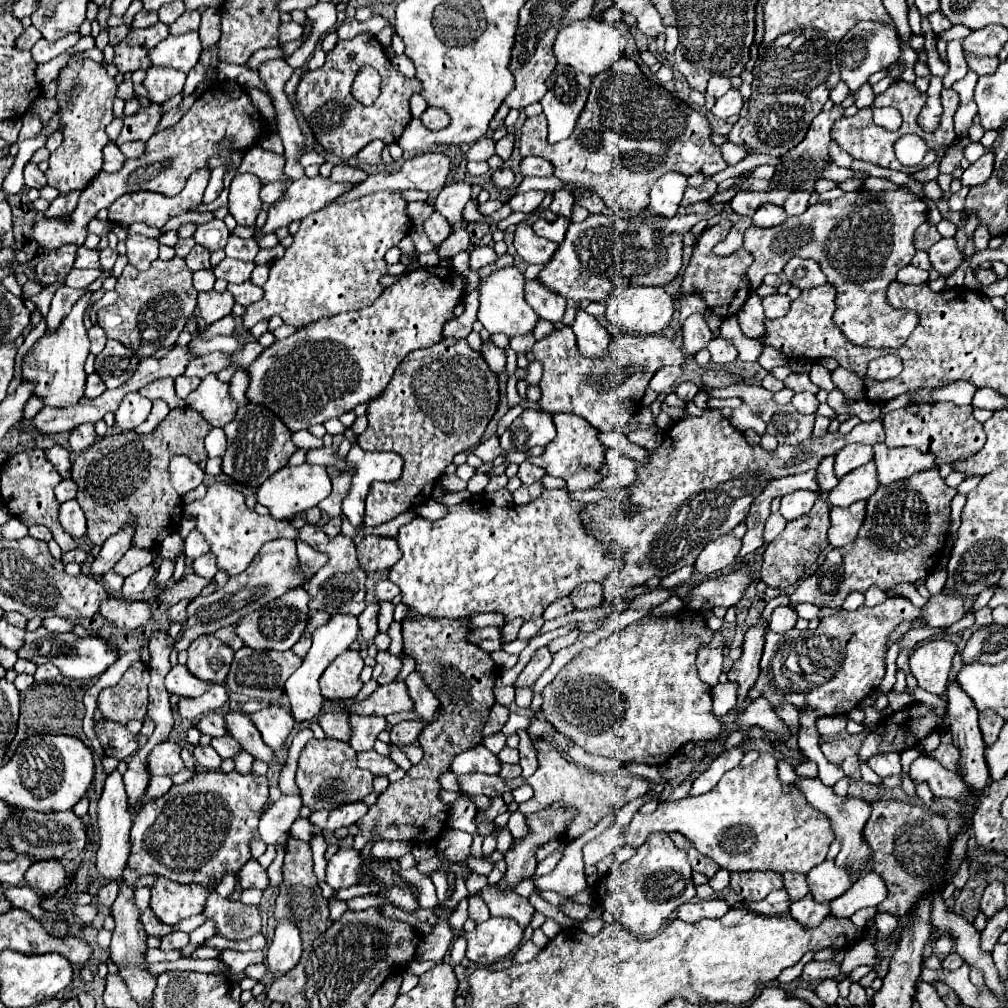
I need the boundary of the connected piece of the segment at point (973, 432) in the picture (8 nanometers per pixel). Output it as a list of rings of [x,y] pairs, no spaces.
[[[932,403],[932,405],[910,405],[892,413],[886,413],[884,419],[886,445],[888,447],[916,447],[922,453],[932,453],[934,463],[952,465],[958,459],[972,457],[984,445],[984,429],[972,415],[970,405],[954,403]]]

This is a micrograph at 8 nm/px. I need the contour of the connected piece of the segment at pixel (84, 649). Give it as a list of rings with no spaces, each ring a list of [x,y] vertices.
[[[40,627],[38,631],[28,631],[26,633],[26,643],[20,649],[18,657],[24,657],[36,665],[42,663],[54,663],[62,675],[70,677],[70,679],[98,679],[102,673],[108,671],[108,667],[112,667],[118,659],[120,653],[112,651],[106,643],[106,639],[102,637],[78,637],[74,633],[50,633],[44,627]]]

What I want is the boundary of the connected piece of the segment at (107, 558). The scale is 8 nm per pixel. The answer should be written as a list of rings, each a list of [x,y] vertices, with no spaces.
[[[128,523],[118,535],[112,535],[100,549],[98,557],[90,563],[90,575],[92,577],[102,577],[108,573],[114,563],[130,549],[130,539],[132,539],[132,523]]]

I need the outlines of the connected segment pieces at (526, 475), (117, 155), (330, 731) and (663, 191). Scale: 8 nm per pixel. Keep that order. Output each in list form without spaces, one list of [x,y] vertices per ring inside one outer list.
[[[524,461],[520,465],[520,471],[518,471],[518,477],[520,477],[520,481],[524,485],[532,485],[536,481],[542,481],[544,475],[546,475],[546,471],[542,467],[538,467],[538,465],[532,465],[530,461]]]
[[[108,143],[108,145],[102,149],[102,155],[104,155],[104,167],[102,167],[102,169],[108,171],[108,173],[118,171],[118,169],[122,167],[122,163],[126,161],[116,143]]]
[[[328,711],[318,715],[318,725],[324,729],[328,737],[348,741],[348,715],[338,711]]]
[[[676,173],[662,175],[650,189],[650,211],[654,211],[660,217],[672,219],[678,211],[684,189],[686,189],[684,175],[676,175]]]

